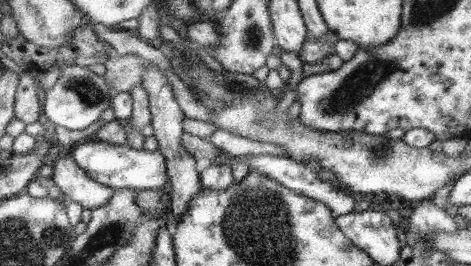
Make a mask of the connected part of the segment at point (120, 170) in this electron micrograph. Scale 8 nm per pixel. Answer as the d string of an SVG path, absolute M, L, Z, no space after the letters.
M87 139L75 144L68 152L92 179L114 190L162 189L168 179L166 162L159 151L137 150L126 145L112 145L105 141L93 142Z

